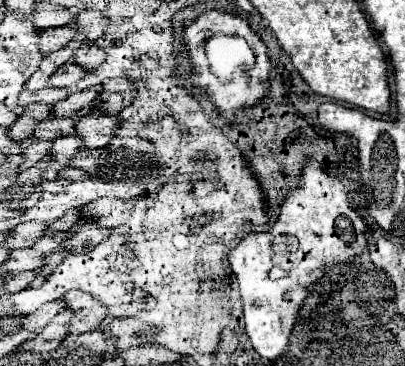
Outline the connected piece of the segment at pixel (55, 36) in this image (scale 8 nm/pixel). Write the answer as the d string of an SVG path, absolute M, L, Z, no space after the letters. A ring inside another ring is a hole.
M60 26L60 28L50 28L44 32L46 42L40 46L42 54L50 54L54 50L62 50L68 46L68 42L76 40L76 30L70 26ZM56 46L56 48L54 48Z

